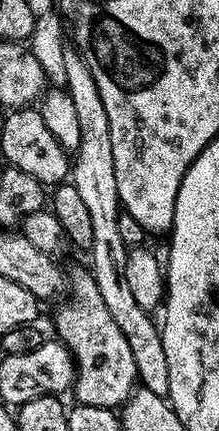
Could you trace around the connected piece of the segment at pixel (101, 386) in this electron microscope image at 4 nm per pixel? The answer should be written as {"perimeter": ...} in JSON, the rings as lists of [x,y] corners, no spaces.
{"perimeter":[[[91,271],[71,273],[71,296],[72,300],[65,299],[59,305],[61,308],[56,312],[57,333],[55,332],[55,335],[60,343],[65,344],[70,350],[72,361],[76,364],[75,403],[86,406],[102,406],[113,410],[119,409],[121,404],[127,402],[128,395],[138,387],[134,354],[130,354],[130,345],[127,344],[122,330],[118,330],[118,322],[114,322],[114,318],[110,318],[110,310],[106,310],[106,302],[102,302],[102,294],[98,294],[98,286],[94,282]]]}

